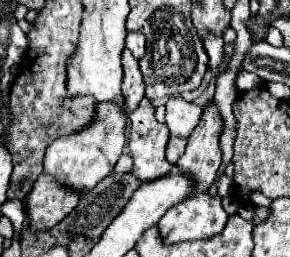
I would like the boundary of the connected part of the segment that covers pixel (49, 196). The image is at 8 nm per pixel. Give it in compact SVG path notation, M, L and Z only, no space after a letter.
M40 174L26 198L26 216L30 220L28 228L34 234L46 232L62 222L78 204L76 194L64 194L52 178Z

